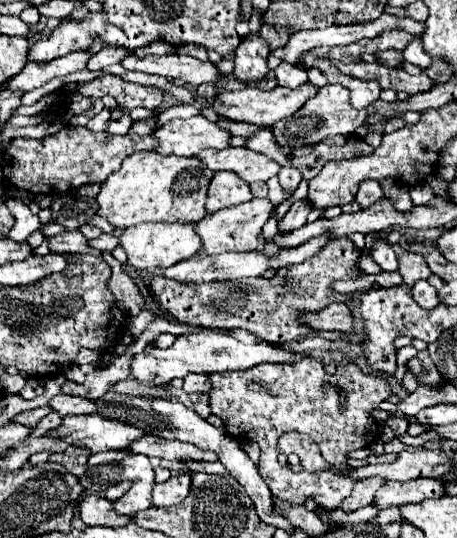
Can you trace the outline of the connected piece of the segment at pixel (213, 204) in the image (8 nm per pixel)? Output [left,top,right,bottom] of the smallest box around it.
[206,171,252,213]

